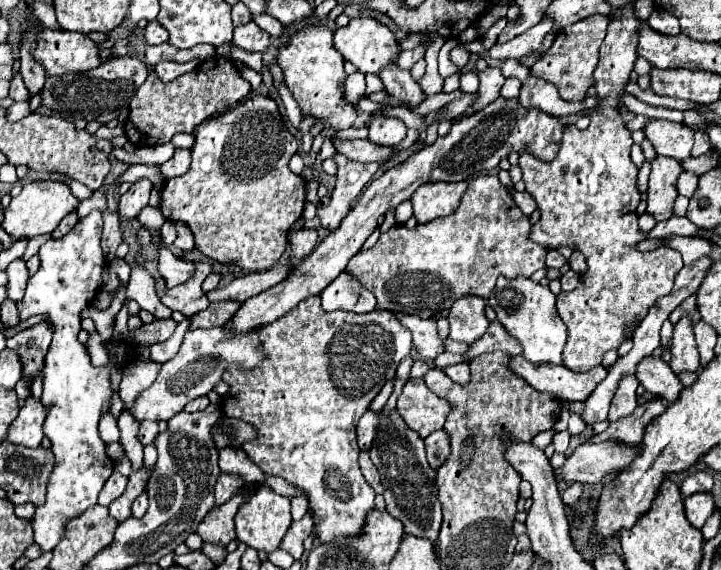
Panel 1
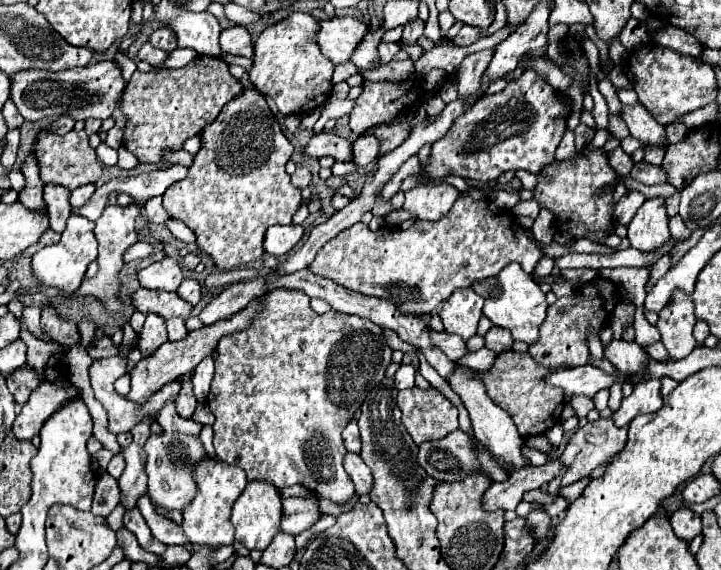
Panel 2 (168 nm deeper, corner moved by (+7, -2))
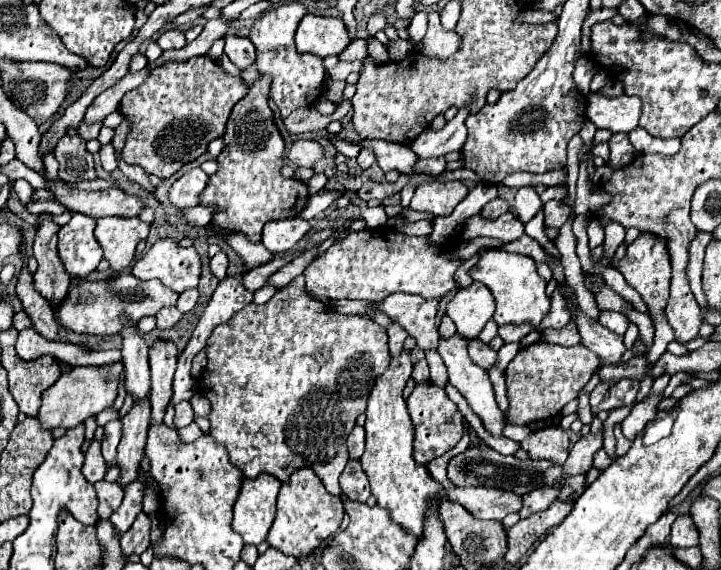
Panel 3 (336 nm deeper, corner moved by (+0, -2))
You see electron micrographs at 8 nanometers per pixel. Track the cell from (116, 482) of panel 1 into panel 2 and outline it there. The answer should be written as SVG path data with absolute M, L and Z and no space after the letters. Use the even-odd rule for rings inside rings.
M102 474L96 482L92 514L106 518L116 508L118 502L120 502L120 490L116 486L116 480L110 474Z

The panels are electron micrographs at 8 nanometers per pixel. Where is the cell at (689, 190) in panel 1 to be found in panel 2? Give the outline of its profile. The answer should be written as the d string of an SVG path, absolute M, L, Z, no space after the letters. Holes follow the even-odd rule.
M640 162L632 168L630 172L632 178L636 178L638 182L642 184L662 184L666 182L666 174L662 172L660 166L652 166L652 164L646 164L646 162Z

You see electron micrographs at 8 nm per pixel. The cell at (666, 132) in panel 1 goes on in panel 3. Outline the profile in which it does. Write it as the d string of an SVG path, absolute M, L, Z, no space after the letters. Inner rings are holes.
M589 96L587 98L587 118L597 128L607 128L611 132L631 132L639 126L641 102L635 96Z

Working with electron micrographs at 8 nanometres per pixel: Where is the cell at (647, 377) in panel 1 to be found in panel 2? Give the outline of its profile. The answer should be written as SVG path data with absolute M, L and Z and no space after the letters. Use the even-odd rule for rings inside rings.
M612 340L608 346L604 346L604 358L612 362L618 370L624 370L626 374L644 376L644 362L648 354L636 342Z

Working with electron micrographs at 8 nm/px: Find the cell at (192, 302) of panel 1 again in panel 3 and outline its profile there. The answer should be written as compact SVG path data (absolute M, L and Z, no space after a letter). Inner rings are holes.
M119 274L115 280L81 280L71 286L65 302L59 306L57 318L65 328L75 332L87 332L97 336L111 336L121 330L119 316L125 312L133 322L139 322L143 316L155 316L163 306L175 306L179 294L163 286L159 280L141 282L133 274Z

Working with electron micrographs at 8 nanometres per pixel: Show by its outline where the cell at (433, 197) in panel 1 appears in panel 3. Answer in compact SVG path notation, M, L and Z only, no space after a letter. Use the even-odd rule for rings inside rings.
M433 182L417 186L411 208L419 212L431 212L433 216L449 216L453 208L467 196L463 182Z

